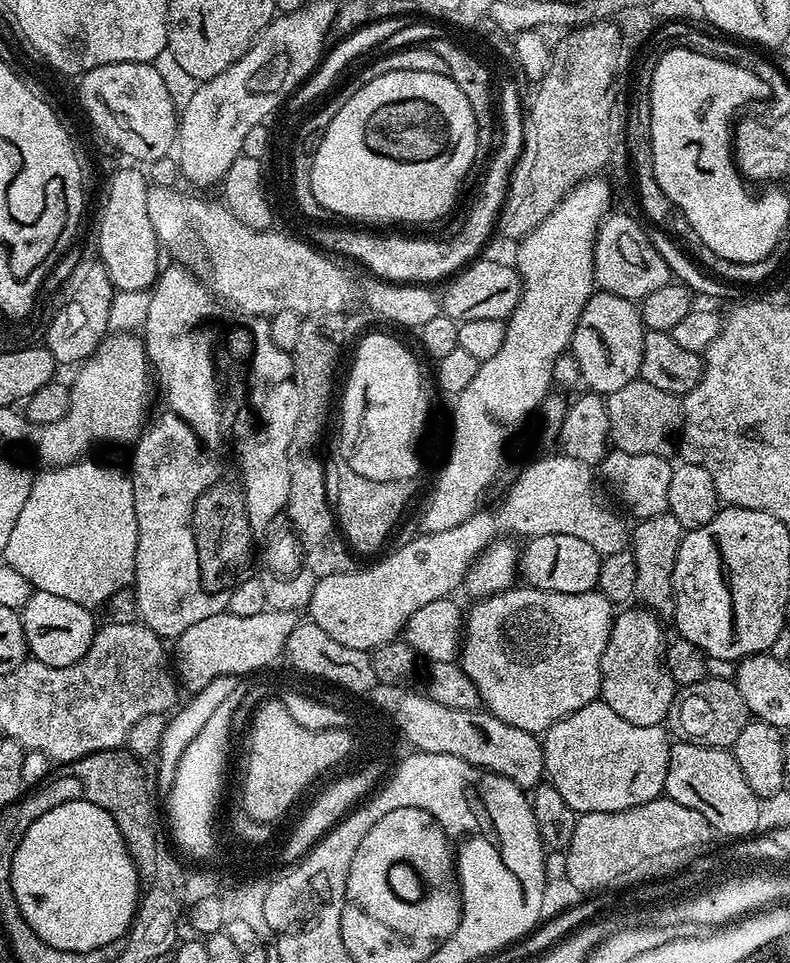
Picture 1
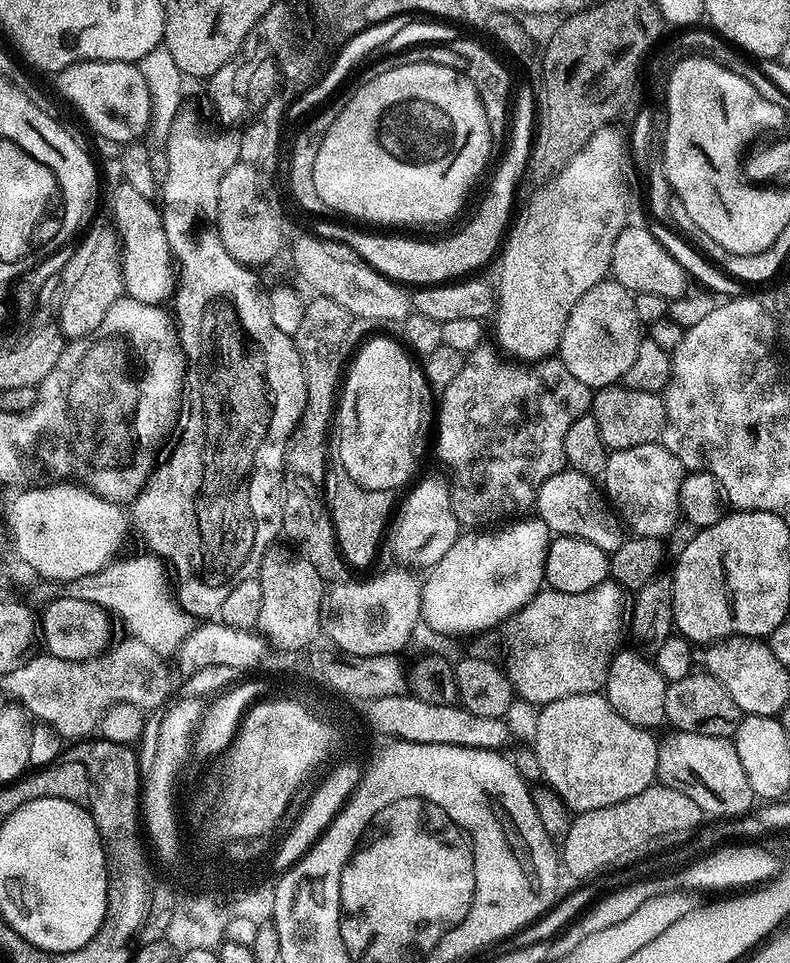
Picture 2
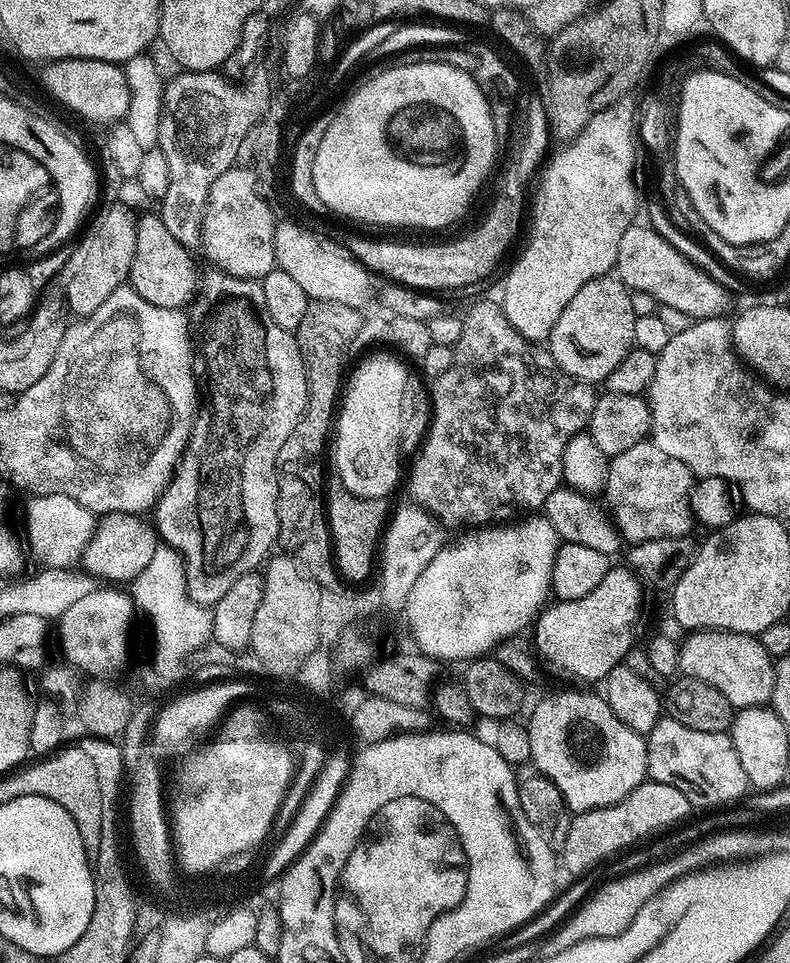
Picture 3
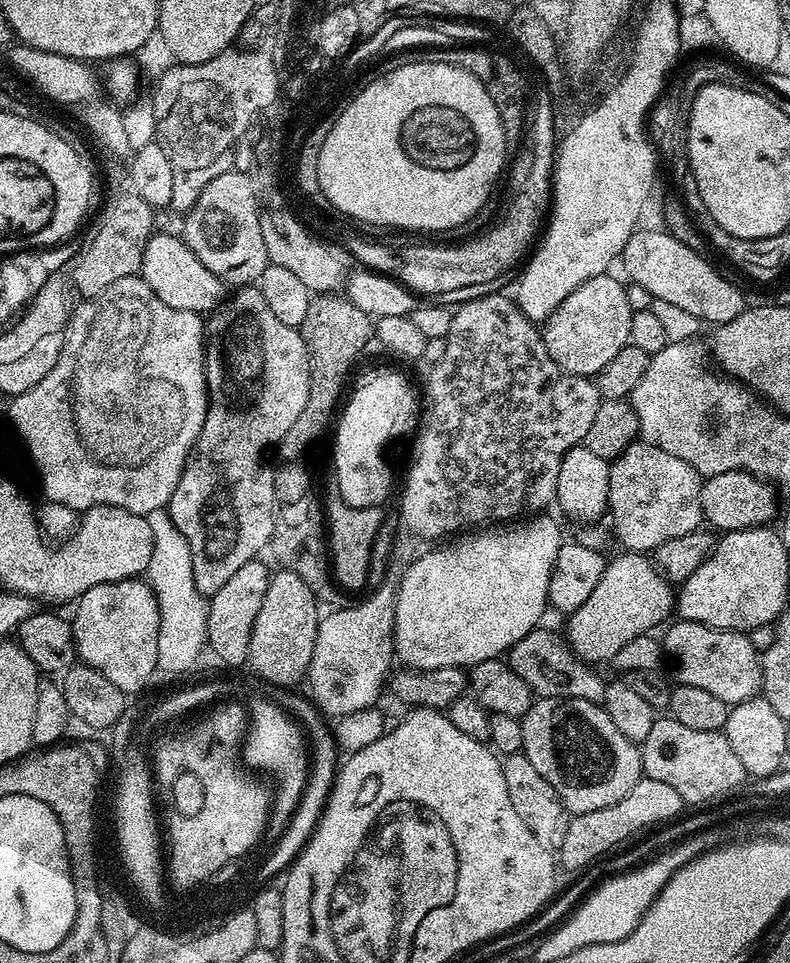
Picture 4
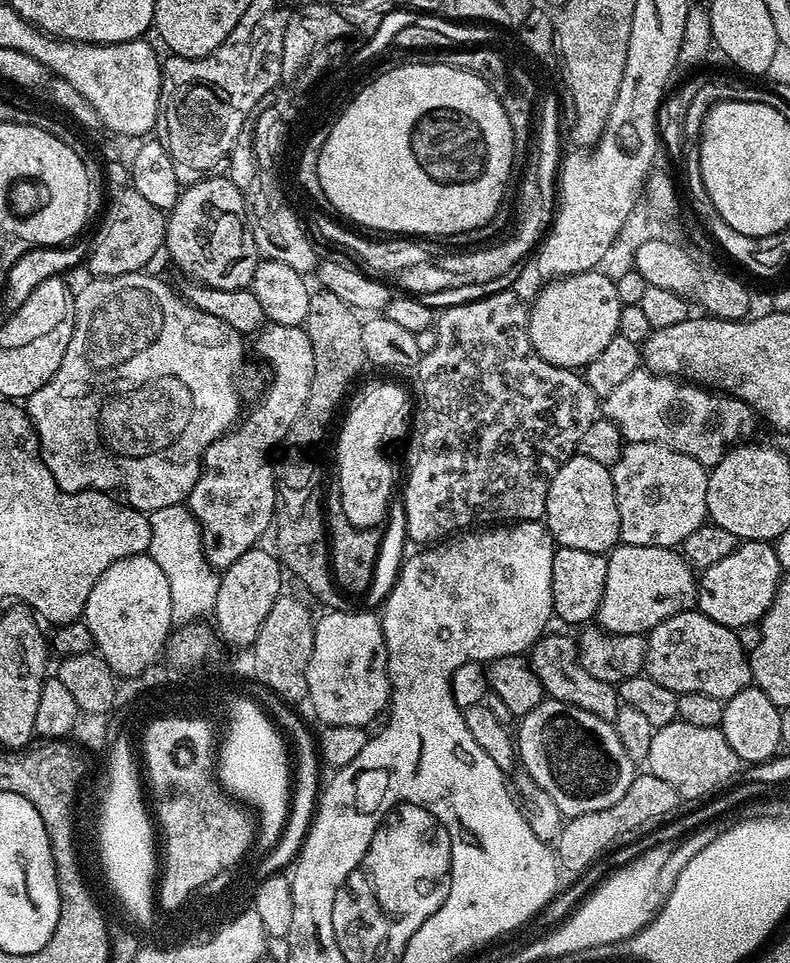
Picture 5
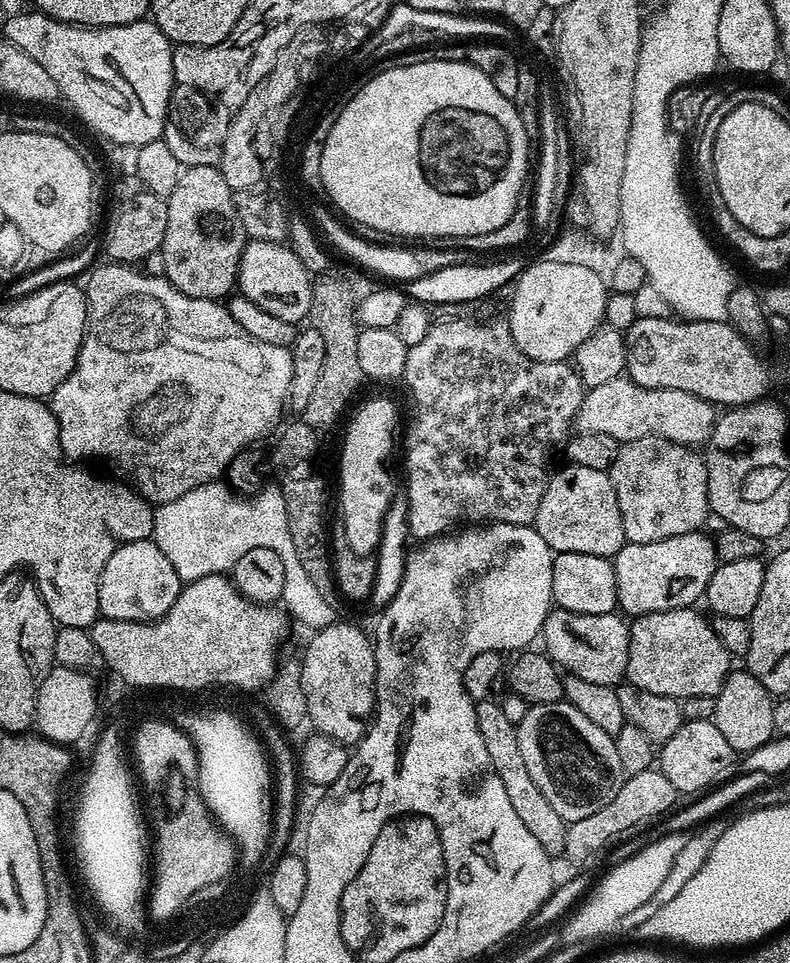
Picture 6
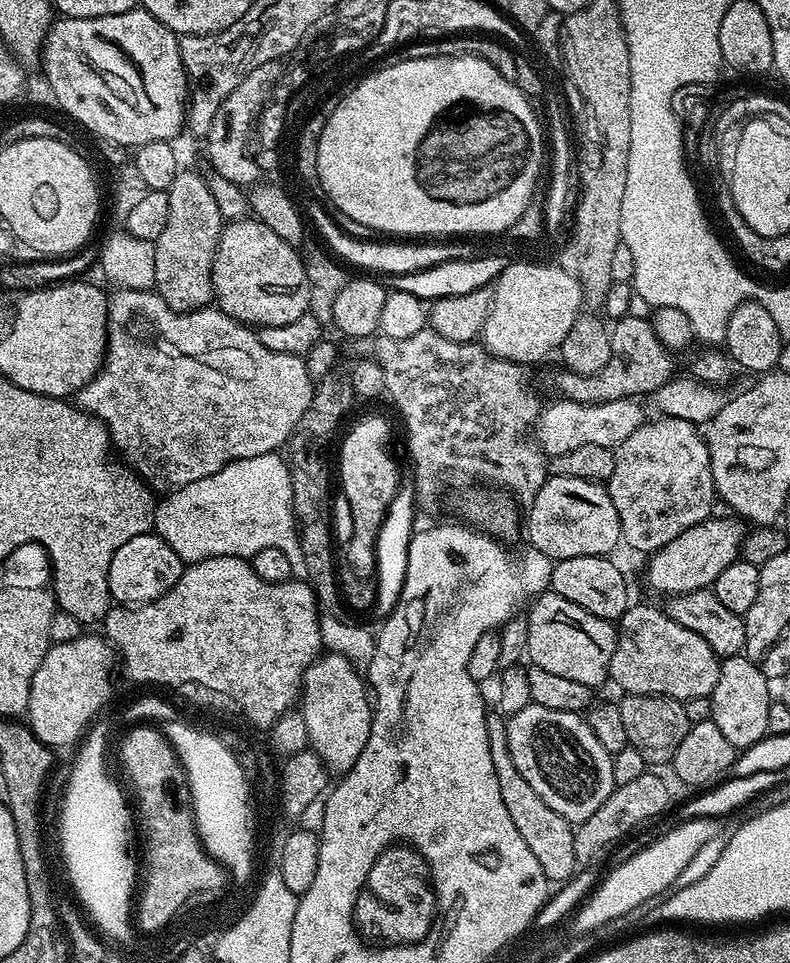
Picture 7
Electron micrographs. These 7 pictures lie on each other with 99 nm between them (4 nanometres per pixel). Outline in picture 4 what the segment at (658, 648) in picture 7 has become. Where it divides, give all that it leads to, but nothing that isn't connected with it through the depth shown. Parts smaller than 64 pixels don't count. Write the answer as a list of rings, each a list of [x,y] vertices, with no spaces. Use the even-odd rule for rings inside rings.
[[[677,619],[675,623],[667,625],[669,628],[664,636],[662,652],[667,663],[668,660],[672,663],[676,684],[689,684],[710,690],[710,694],[722,698],[722,702],[729,706],[761,695],[764,682],[760,665],[762,656],[751,645],[748,634],[731,628],[711,628],[693,620]]]

